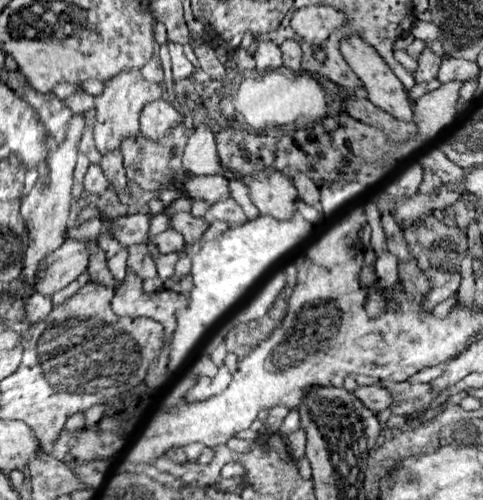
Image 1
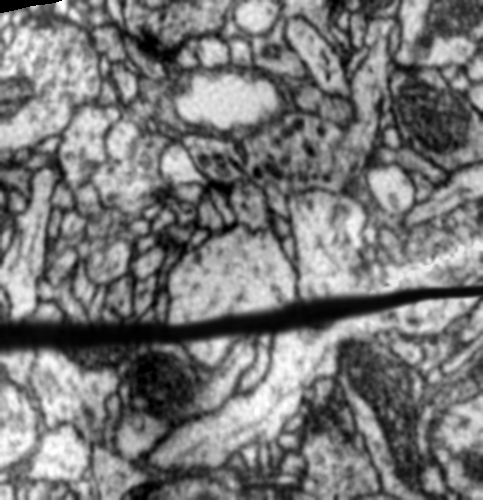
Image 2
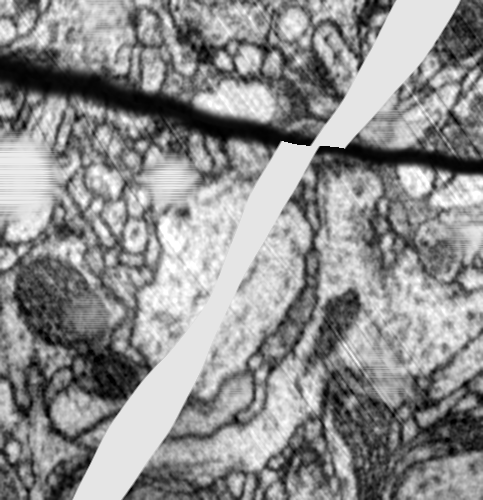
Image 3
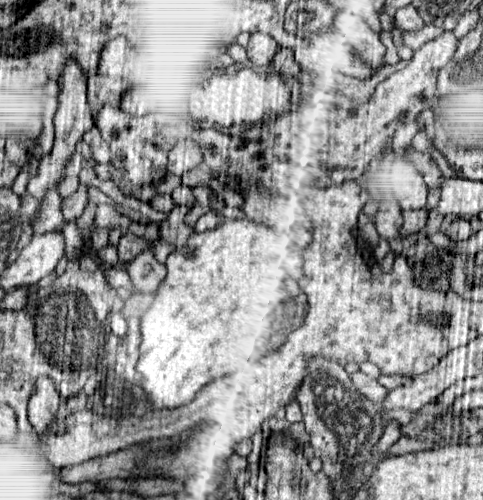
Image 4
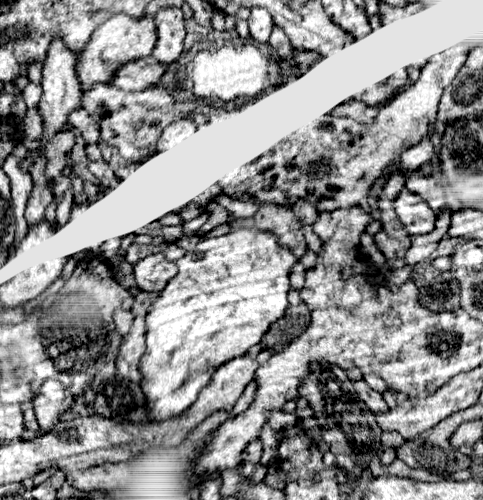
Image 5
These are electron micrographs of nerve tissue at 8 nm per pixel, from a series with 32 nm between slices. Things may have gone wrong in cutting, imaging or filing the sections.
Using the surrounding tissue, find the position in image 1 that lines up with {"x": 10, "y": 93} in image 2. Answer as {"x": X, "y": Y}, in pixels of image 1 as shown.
{"x": 60, "y": 16}

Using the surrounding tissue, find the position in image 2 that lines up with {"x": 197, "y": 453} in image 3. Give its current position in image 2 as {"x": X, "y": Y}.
{"x": 209, "y": 433}

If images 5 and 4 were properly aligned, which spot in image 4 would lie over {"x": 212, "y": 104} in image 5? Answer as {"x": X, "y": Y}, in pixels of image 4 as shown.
{"x": 210, "y": 130}

